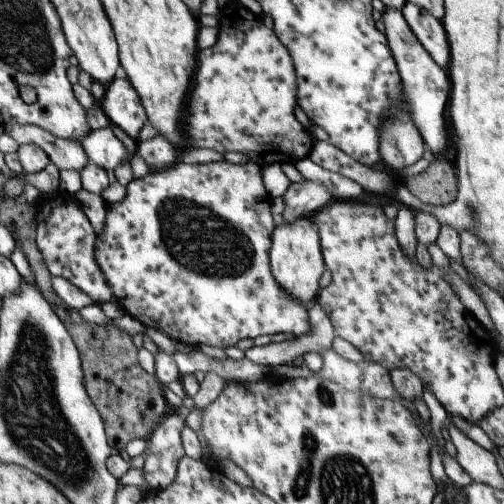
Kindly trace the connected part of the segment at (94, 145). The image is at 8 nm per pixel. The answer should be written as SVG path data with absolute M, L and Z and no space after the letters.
M110 124L105 128L90 131L79 141L89 160L94 161L94 164L100 165L110 174L120 163L131 162L134 154L130 153L122 144L122 141L113 133Z

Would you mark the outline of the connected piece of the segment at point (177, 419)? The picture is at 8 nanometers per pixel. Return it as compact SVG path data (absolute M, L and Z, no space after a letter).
M177 412L163 417L148 438L151 448L143 467L153 492L174 480L179 460L186 455L181 441L186 426L185 418Z

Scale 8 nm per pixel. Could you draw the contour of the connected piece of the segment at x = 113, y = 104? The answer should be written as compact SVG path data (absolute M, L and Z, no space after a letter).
M124 73L116 74L104 89L105 93L98 105L105 112L110 124L122 129L134 140L139 140L139 132L148 117L130 81Z

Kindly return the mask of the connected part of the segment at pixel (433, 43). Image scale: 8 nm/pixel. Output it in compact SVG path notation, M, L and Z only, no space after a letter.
M410 1L404 3L401 11L408 26L421 40L428 54L438 63L438 66L446 68L450 56L448 56L448 41L441 21L432 16L428 10Z

